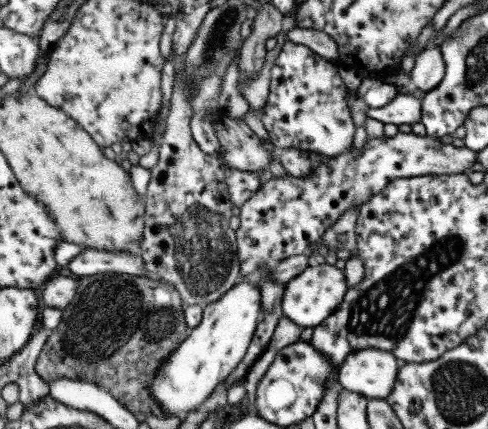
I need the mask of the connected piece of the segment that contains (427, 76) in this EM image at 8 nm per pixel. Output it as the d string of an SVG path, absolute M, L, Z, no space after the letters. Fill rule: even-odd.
M426 47L416 57L416 64L409 74L411 89L429 91L441 83L445 73L445 62L438 47Z

